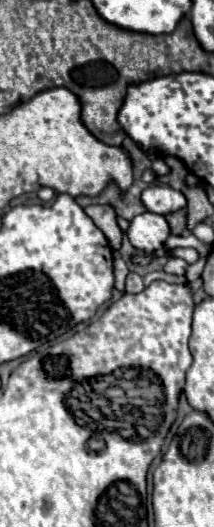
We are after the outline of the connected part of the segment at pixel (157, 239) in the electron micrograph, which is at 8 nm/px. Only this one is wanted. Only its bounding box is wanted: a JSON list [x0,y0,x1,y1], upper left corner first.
[126,212,170,254]

